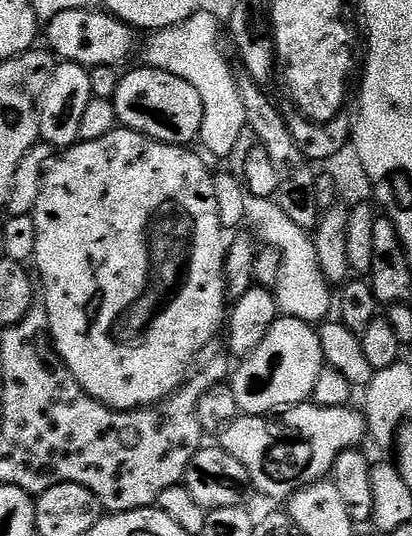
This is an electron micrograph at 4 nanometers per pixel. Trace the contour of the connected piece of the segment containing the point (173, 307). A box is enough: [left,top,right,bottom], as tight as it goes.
[33,126,229,412]

